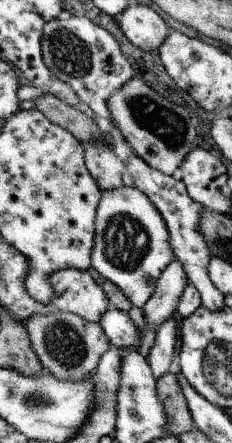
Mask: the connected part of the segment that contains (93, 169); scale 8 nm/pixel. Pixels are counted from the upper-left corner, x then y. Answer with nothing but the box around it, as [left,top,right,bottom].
[84,142,127,191]

